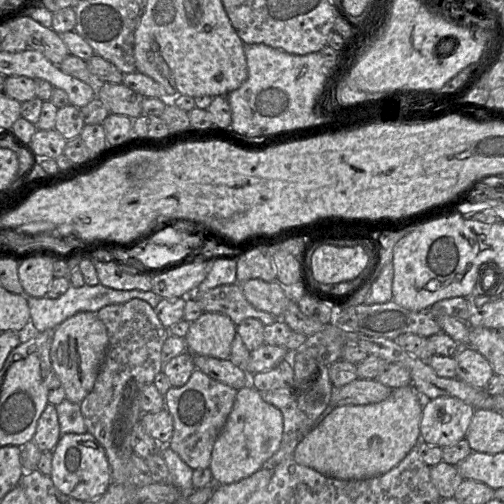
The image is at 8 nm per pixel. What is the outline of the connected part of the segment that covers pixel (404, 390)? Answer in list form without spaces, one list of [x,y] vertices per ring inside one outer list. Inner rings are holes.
[[[410,384],[393,389],[388,398],[378,403],[338,406],[299,442],[293,458],[300,465],[342,480],[384,474],[419,444],[424,401]]]

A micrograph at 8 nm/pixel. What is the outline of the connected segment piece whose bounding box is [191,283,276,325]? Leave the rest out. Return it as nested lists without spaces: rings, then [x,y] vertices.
[[[224,284],[207,291],[195,291],[193,296],[204,312],[221,312],[239,325],[246,318],[256,318],[264,325],[272,324],[276,317],[256,309],[243,294],[241,284]]]

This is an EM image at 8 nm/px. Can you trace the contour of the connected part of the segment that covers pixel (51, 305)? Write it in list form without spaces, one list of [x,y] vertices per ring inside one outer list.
[[[101,283],[92,286],[84,284],[81,287],[70,285],[68,290],[57,299],[50,299],[48,297],[27,297],[30,310],[30,328],[28,331],[51,333],[62,322],[79,312],[97,312],[104,306],[125,303],[133,298],[144,300],[153,308],[155,308],[162,299],[161,296],[154,293],[152,290],[116,290],[106,287]]]

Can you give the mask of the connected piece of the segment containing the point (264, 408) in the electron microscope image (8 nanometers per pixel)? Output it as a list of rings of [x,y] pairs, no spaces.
[[[251,384],[237,392],[233,408],[215,441],[210,470],[216,485],[238,482],[260,470],[280,448],[283,434],[283,415],[275,406],[265,402]]]

